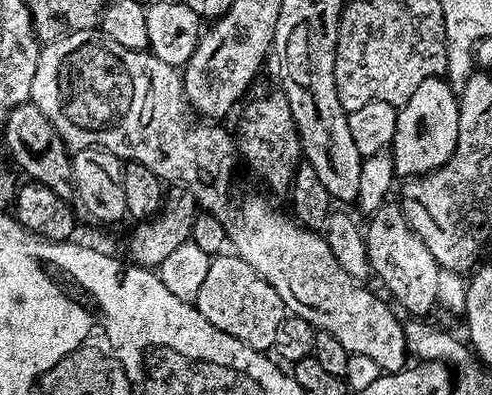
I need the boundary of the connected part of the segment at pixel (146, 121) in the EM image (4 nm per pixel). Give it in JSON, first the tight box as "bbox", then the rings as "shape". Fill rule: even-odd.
{"bbox":[29,28,409,375],"shape":[[[98,28],[77,31],[68,37],[46,42],[40,48],[39,58],[37,59],[37,75],[33,75],[33,87],[31,88],[29,101],[30,104],[35,105],[43,112],[45,119],[49,119],[49,123],[53,123],[56,133],[67,144],[68,150],[104,149],[107,153],[112,153],[114,157],[118,157],[124,162],[134,163],[141,167],[149,167],[149,171],[153,171],[153,175],[159,178],[160,181],[164,183],[175,181],[171,183],[178,183],[186,192],[195,196],[195,204],[202,212],[212,213],[217,219],[221,219],[221,227],[225,227],[230,248],[234,250],[241,260],[249,263],[249,267],[253,267],[253,271],[257,271],[257,275],[261,275],[261,279],[265,279],[265,283],[269,283],[269,287],[273,287],[273,291],[277,291],[277,295],[281,295],[281,303],[283,304],[284,310],[290,316],[305,319],[316,331],[333,335],[333,339],[341,342],[341,347],[345,347],[347,353],[356,353],[357,355],[365,355],[369,359],[374,359],[377,362],[377,367],[381,367],[384,374],[392,375],[398,373],[400,369],[408,364],[407,357],[409,358],[409,350],[407,340],[405,339],[405,331],[403,330],[404,322],[402,320],[399,321],[398,315],[394,313],[396,310],[390,304],[387,306],[381,298],[374,297],[363,286],[360,278],[349,275],[349,271],[345,271],[345,267],[341,267],[341,263],[337,263],[337,255],[333,255],[326,236],[322,232],[303,228],[302,225],[289,219],[286,212],[283,214],[281,210],[274,209],[259,193],[251,193],[248,197],[231,197],[231,193],[227,188],[230,187],[231,176],[235,173],[235,157],[237,161],[236,138],[232,134],[230,137],[219,126],[222,124],[208,123],[206,120],[197,119],[191,106],[187,104],[187,96],[183,93],[183,78],[180,70],[176,66],[170,65],[169,63],[161,63],[161,59],[157,59],[149,51],[121,47],[121,43],[113,43],[113,39],[106,37]]]}

